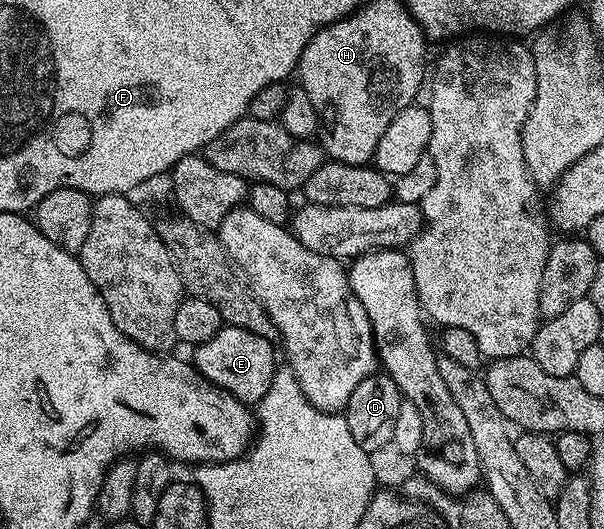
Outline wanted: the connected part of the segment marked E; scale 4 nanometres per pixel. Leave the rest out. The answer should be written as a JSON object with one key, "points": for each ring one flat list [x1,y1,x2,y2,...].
{"points":[[224,325,214,335,214,339,206,339,206,343,195,346,190,360,196,370,211,385,217,385,230,395,245,403,259,403,262,395,270,391,270,383,278,368,278,353,272,350,273,342,262,335,254,335,254,331]]}

